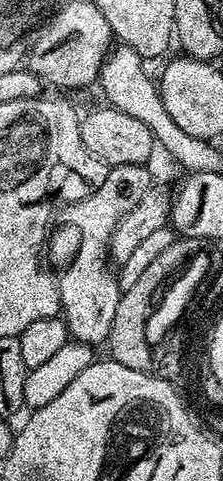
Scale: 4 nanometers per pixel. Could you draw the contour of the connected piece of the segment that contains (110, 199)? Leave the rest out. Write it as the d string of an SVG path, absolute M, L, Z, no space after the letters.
M144 164L110 167L101 188L79 202L62 207L57 225L50 231L45 243L45 258L55 275L55 283L59 285L61 317L74 341L103 344L109 336L109 324L113 324L113 312L117 312L121 291L116 271L108 262L107 245L121 216L149 192L153 178L147 169Z

